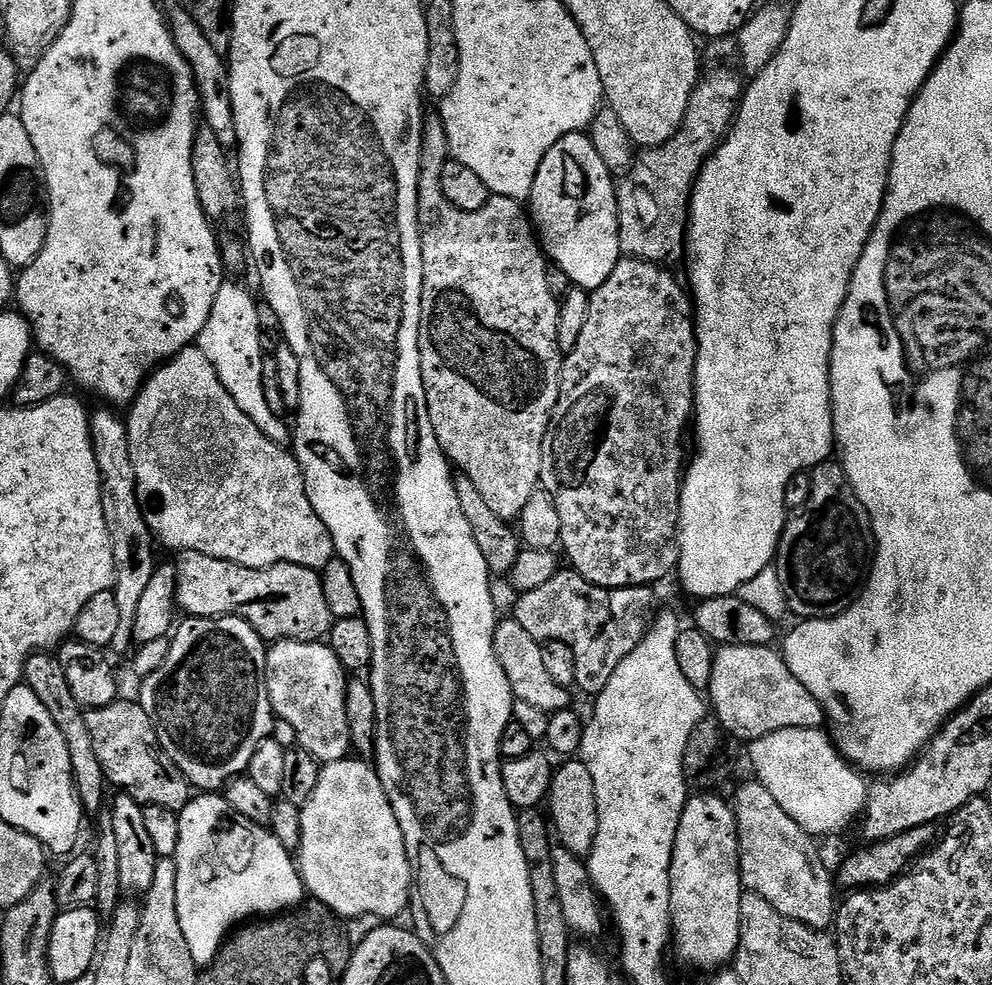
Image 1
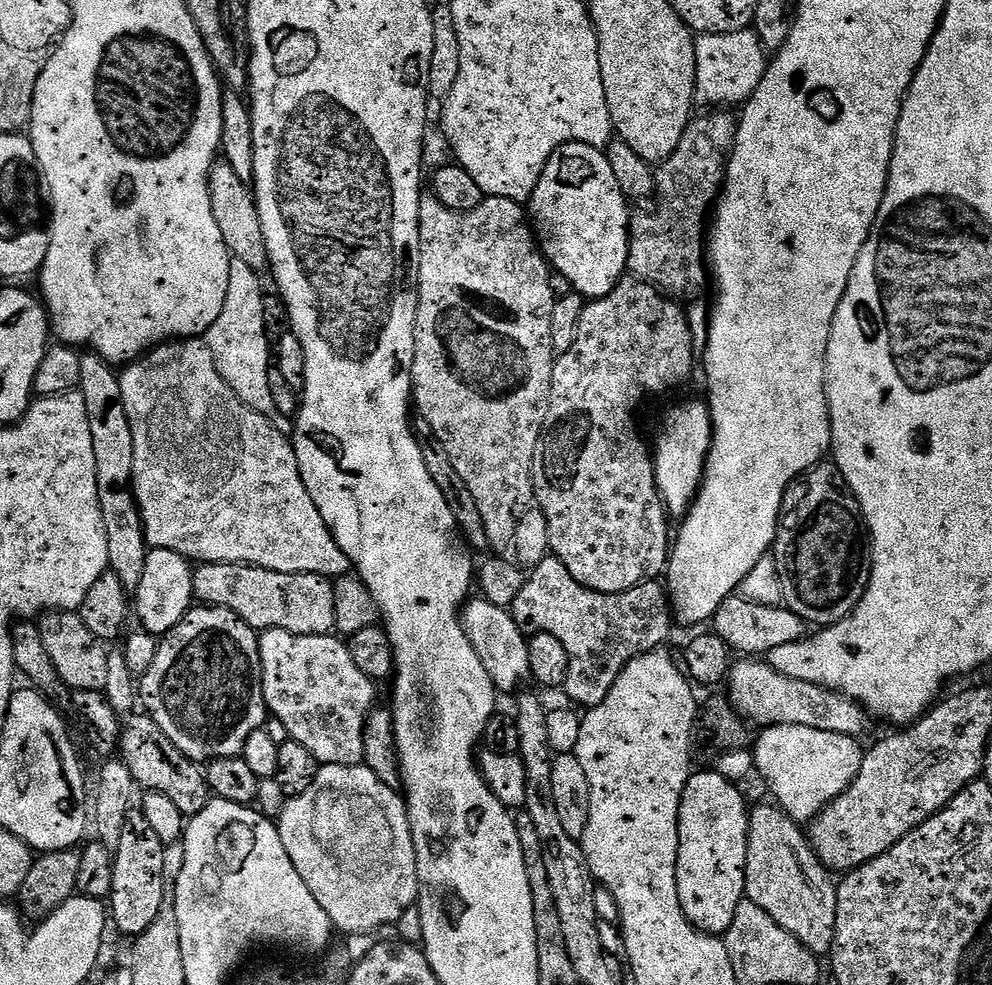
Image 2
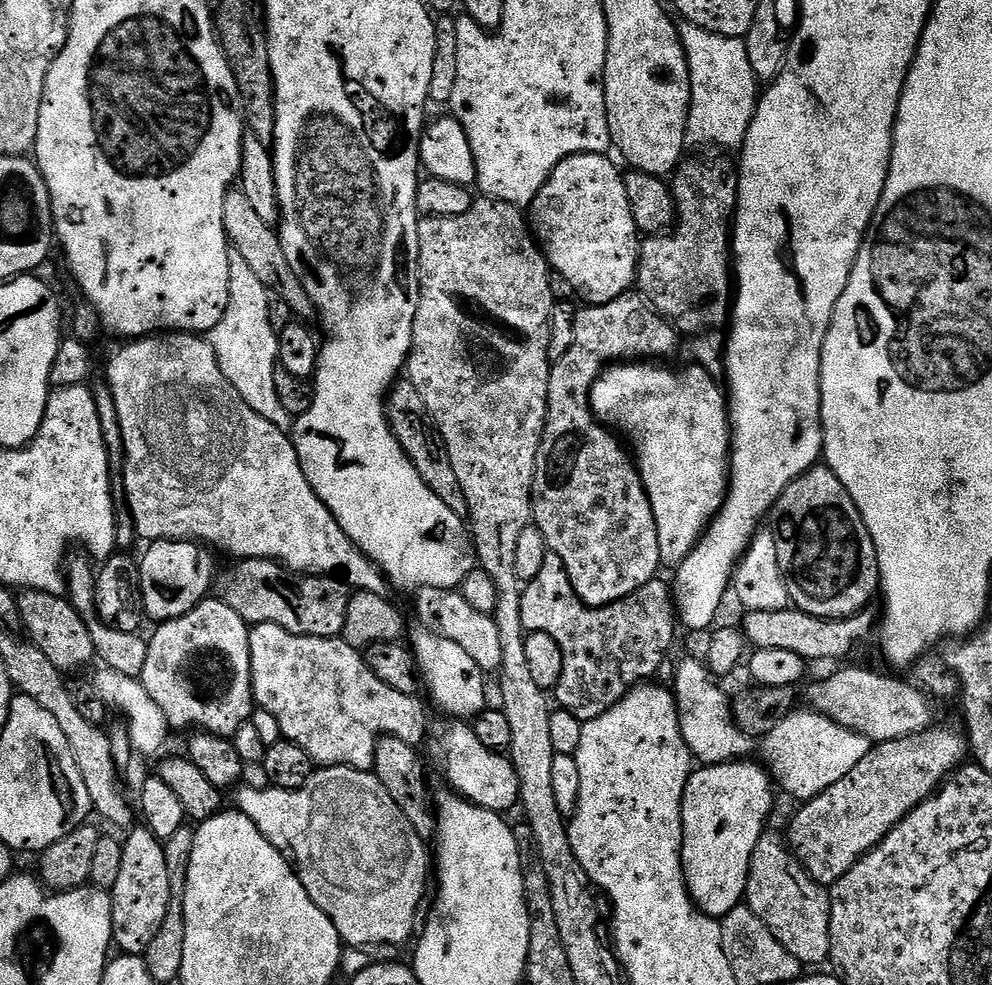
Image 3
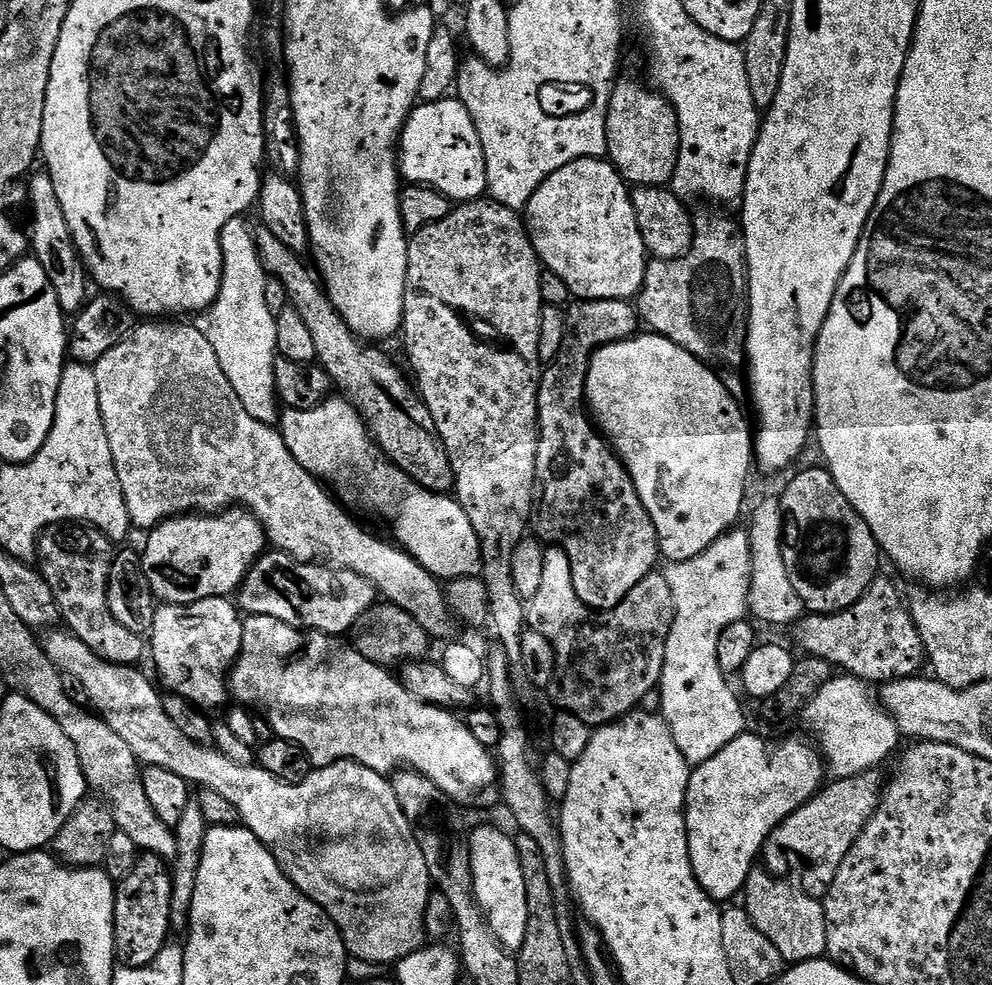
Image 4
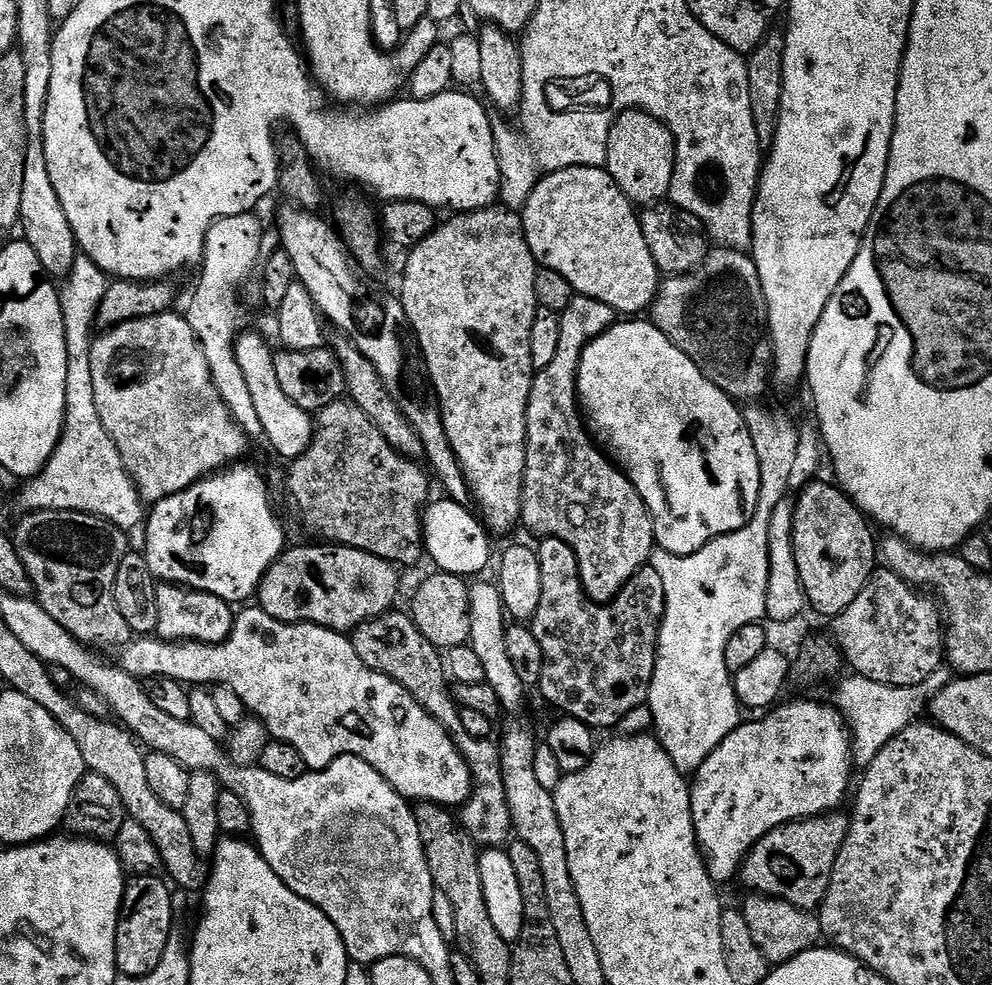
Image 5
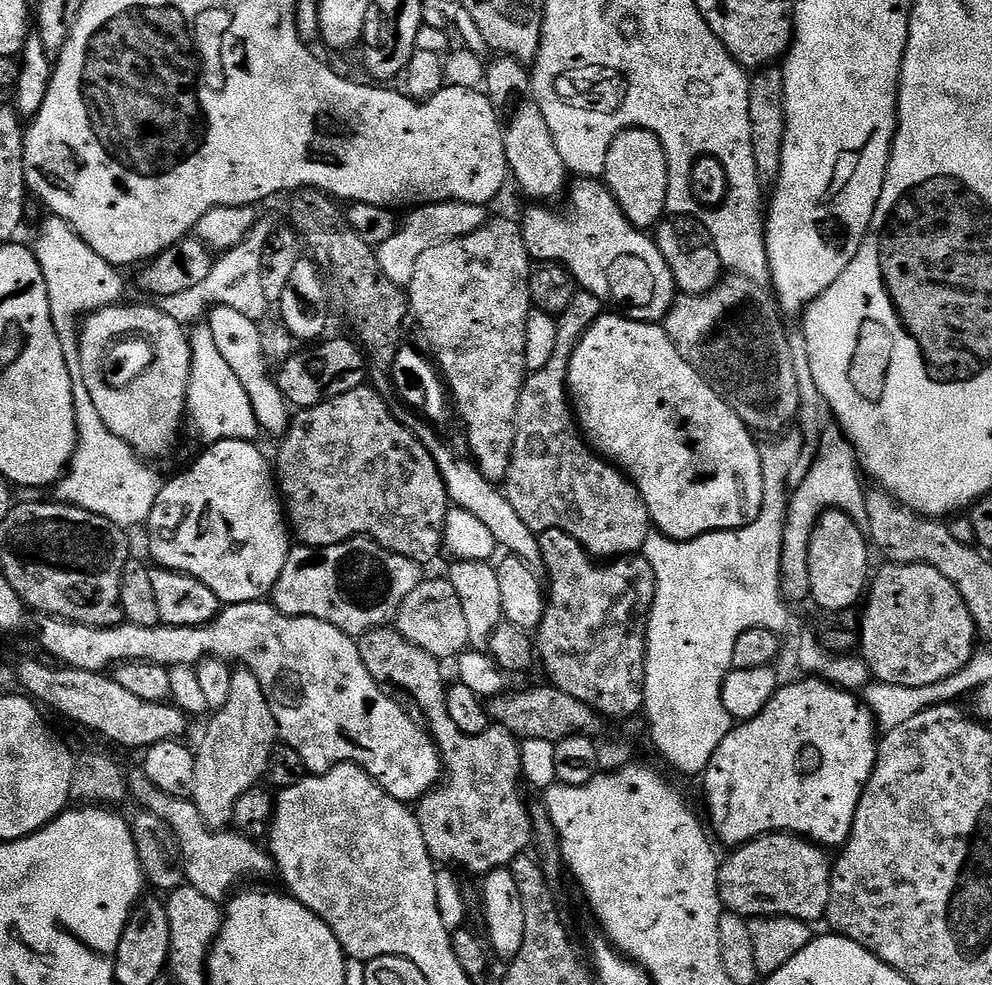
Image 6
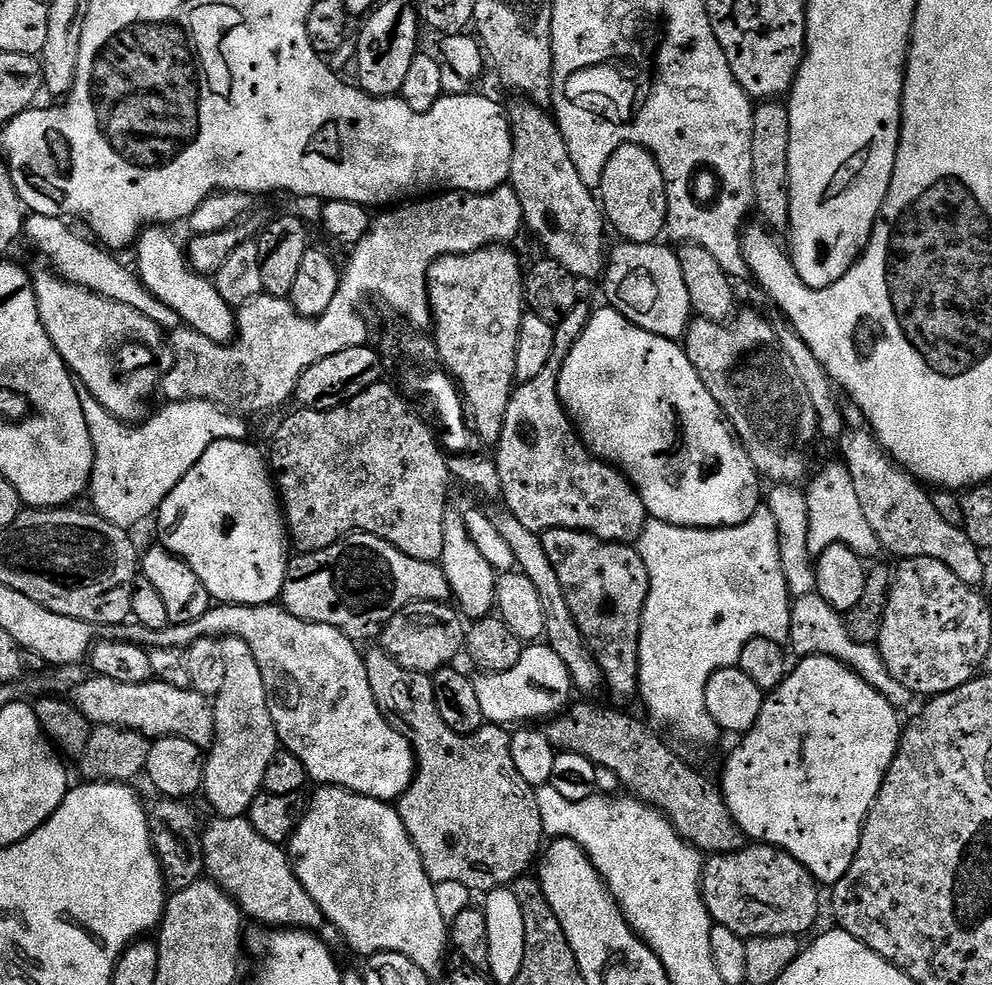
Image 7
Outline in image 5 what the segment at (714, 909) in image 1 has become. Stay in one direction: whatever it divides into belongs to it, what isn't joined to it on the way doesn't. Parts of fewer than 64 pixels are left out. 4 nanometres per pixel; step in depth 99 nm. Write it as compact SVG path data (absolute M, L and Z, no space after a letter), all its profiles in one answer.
M796 700L793 702L793 704L784 704L781 703L779 705L780 713L777 714L777 716L768 716L772 714L764 714L761 716L764 716L761 718L761 720L752 720L749 722L741 723L739 728L735 728L734 731L731 732L731 734L724 739L723 742L720 743L718 746L718 750L714 750L714 754L710 754L710 758L706 758L706 762L702 762L702 766L696 773L691 777L690 780L690 787L692 789L692 817L694 818L694 830L696 831L696 842L700 845L700 855L704 857L704 863L708 866L708 873L710 874L710 878L714 881L716 881L717 885L724 886L724 883L727 882L727 880L733 880L735 881L737 877L740 875L740 868L742 865L744 865L744 860L748 856L748 852L751 850L752 847L755 846L756 843L758 843L761 838L763 838L766 834L770 834L770 830L774 830L775 828L781 828L783 824L792 824L796 820L806 820L813 816L822 816L825 814L831 814L837 809L841 807L840 803L844 800L844 795L848 792L848 783L852 780L852 768L854 769L854 761L852 759L852 737L848 731L848 726L844 722L843 716L840 715L839 712L836 711L835 707L829 706L828 708L824 704L819 704L816 700Z

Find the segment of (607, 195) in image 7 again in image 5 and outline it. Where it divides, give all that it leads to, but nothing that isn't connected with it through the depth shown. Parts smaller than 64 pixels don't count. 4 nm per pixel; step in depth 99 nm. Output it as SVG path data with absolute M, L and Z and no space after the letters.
M621 112L612 124L608 139L608 172L618 182L622 194L636 206L655 206L667 197L674 178L676 143L661 120L648 112Z

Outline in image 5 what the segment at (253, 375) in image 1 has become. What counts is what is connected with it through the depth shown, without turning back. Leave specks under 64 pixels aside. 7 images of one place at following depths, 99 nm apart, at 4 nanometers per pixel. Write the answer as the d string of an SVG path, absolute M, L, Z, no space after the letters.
M255 211L234 214L215 220L210 226L204 243L202 267L199 269L200 285L188 304L188 312L186 311L186 319L194 330L203 353L206 354L212 380L224 400L224 407L231 412L240 429L252 438L261 435L262 422L258 422L258 413L254 410L253 399L247 390L246 378L243 377L242 368L235 358L236 340L245 327L244 308L240 305L240 296L236 291L252 271L252 275L257 271L262 257L272 256L281 249L280 232L275 228L269 228L264 233L264 224L256 215Z

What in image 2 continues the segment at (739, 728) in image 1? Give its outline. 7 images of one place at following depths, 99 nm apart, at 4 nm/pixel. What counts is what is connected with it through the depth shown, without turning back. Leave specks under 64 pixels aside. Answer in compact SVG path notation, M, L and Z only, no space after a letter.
M744 658L741 661L741 664L740 661L733 663L732 671L726 681L726 695L732 701L736 713L744 717L749 725L760 724L761 729L774 726L810 726L810 730L826 730L830 734L863 737L866 713L855 700L848 699L840 692L831 692L829 688L822 688L819 684L790 678L771 668L763 659Z

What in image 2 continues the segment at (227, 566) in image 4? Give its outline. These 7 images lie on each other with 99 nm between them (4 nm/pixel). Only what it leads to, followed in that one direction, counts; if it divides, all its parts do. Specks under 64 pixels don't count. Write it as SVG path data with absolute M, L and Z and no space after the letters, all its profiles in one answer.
M153 548L146 558L146 570L142 570L142 578L134 590L134 616L140 619L139 627L149 636L163 637L193 607L192 574L194 568L184 556L174 550Z

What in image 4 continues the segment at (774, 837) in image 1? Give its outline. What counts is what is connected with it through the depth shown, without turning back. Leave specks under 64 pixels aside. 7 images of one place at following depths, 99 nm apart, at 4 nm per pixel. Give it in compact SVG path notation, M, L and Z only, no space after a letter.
M753 867L744 883L742 907L748 911L748 917L756 923L758 930L762 930L762 934L766 934L766 938L778 946L778 954L782 954L784 961L806 964L819 961L827 953L823 903L817 897L808 896L787 879L772 876L767 868Z

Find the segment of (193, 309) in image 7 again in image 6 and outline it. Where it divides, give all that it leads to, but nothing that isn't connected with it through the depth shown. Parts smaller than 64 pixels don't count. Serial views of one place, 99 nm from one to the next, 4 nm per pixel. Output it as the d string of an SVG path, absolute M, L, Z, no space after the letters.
M213 307L206 323L214 334L214 343L230 370L242 382L246 394L250 398L250 406L254 406L256 421L260 424L260 432L269 432L277 438L283 437L290 423L290 405L281 394L279 383L270 374L266 353L266 344L244 344L244 318L235 310Z

